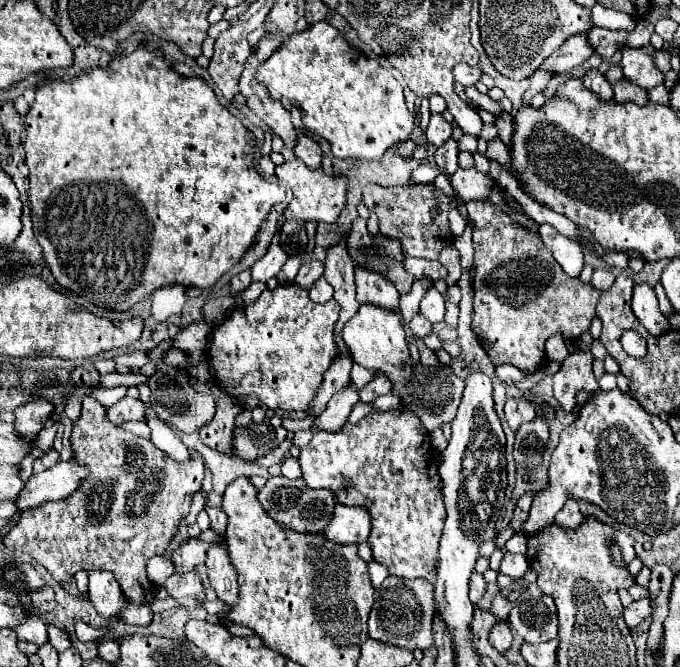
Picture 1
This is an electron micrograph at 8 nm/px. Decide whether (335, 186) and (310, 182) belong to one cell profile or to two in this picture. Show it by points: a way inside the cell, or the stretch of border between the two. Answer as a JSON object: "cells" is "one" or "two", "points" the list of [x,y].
{"cells":"one","points":[[321,184]]}

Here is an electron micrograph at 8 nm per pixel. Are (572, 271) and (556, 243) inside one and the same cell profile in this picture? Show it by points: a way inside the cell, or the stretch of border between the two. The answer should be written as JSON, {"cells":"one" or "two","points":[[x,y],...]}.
{"cells":"one","points":[[563,257]]}

